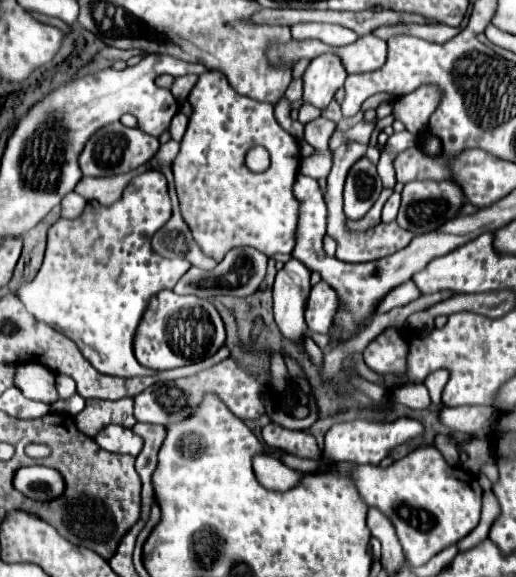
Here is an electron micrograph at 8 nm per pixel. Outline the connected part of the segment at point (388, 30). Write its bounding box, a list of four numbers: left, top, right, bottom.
[373,24,407,41]

